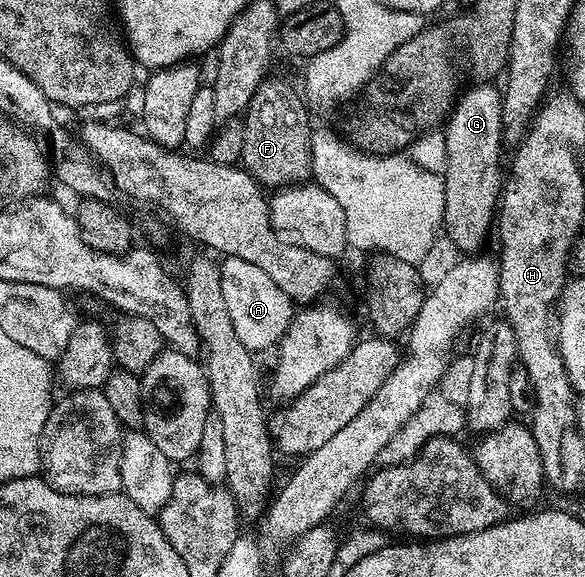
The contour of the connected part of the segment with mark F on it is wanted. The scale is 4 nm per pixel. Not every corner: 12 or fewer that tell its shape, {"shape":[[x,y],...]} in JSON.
{"shape":[[264,79],[243,122],[242,167],[271,190],[311,176],[308,105]]}

